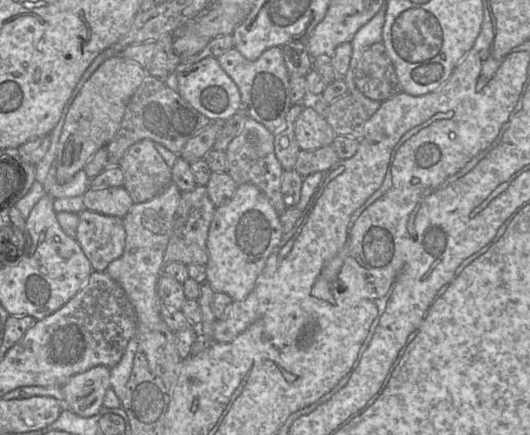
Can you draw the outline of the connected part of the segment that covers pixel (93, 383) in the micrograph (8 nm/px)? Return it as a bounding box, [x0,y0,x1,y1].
[62,366,110,417]

